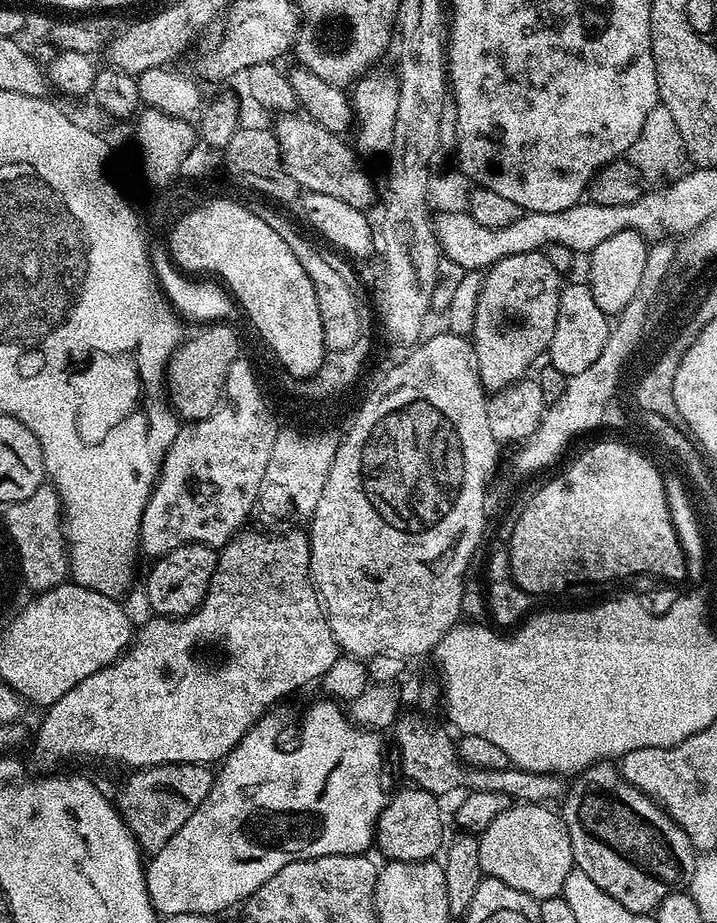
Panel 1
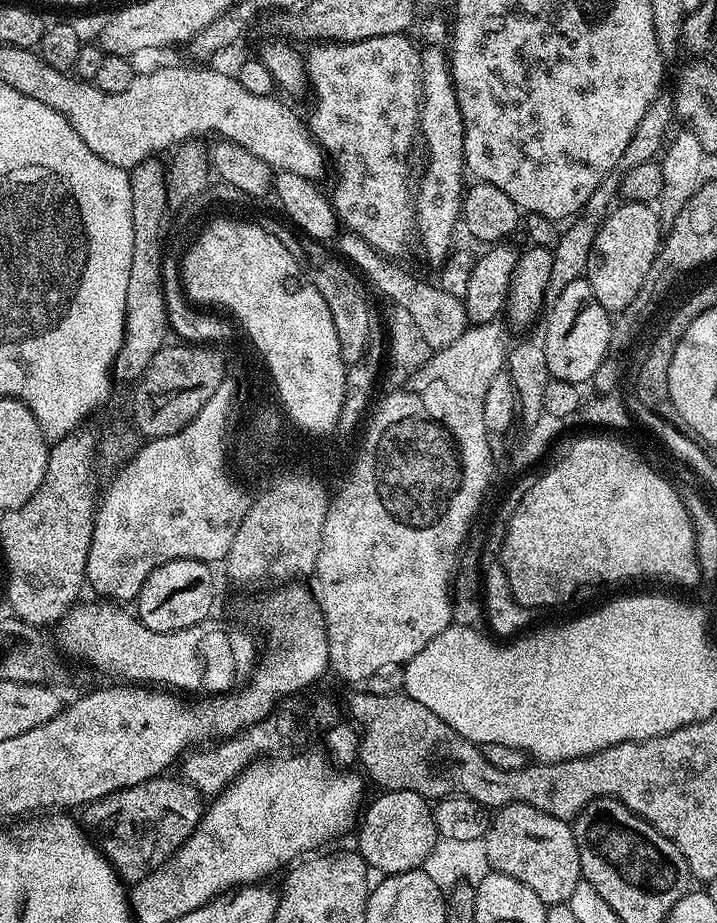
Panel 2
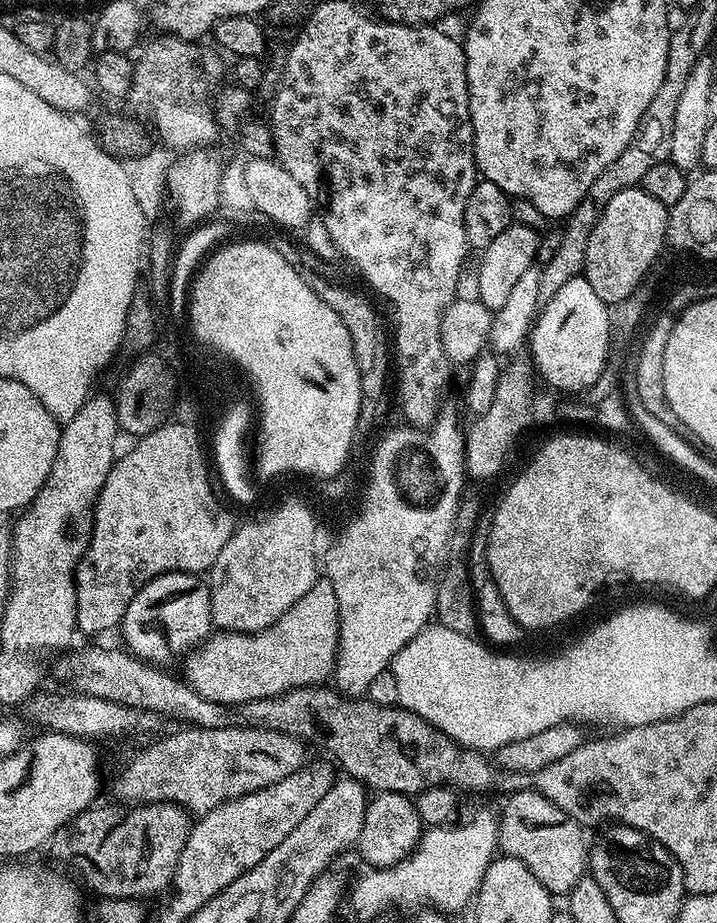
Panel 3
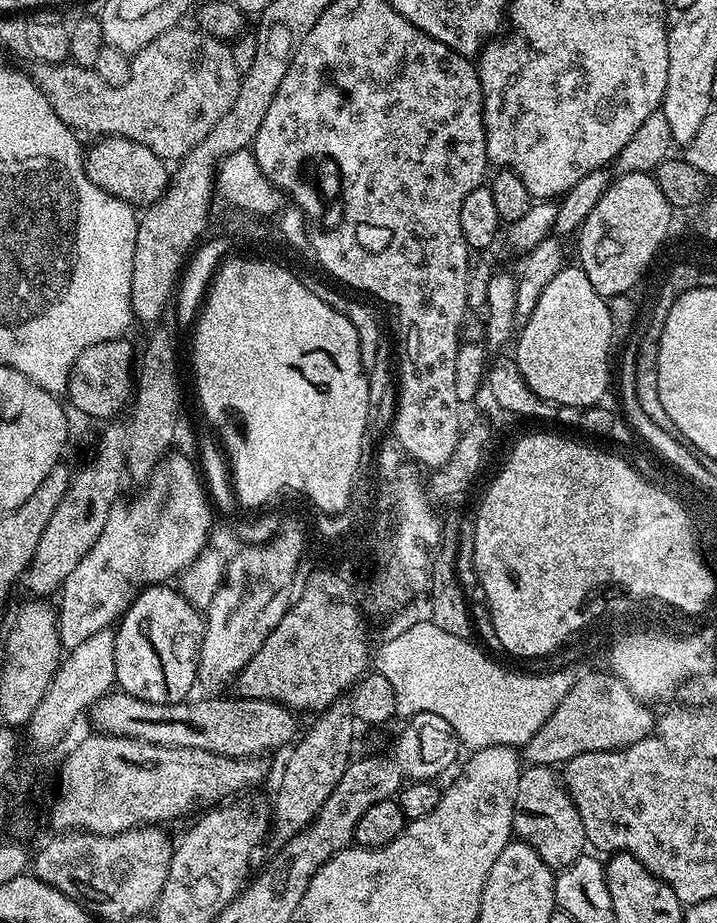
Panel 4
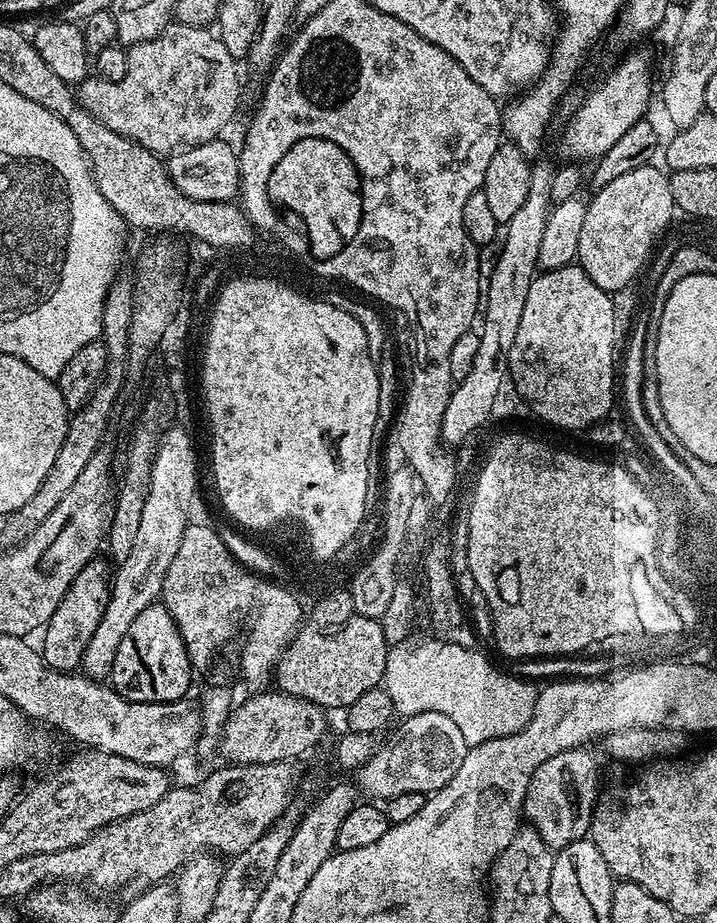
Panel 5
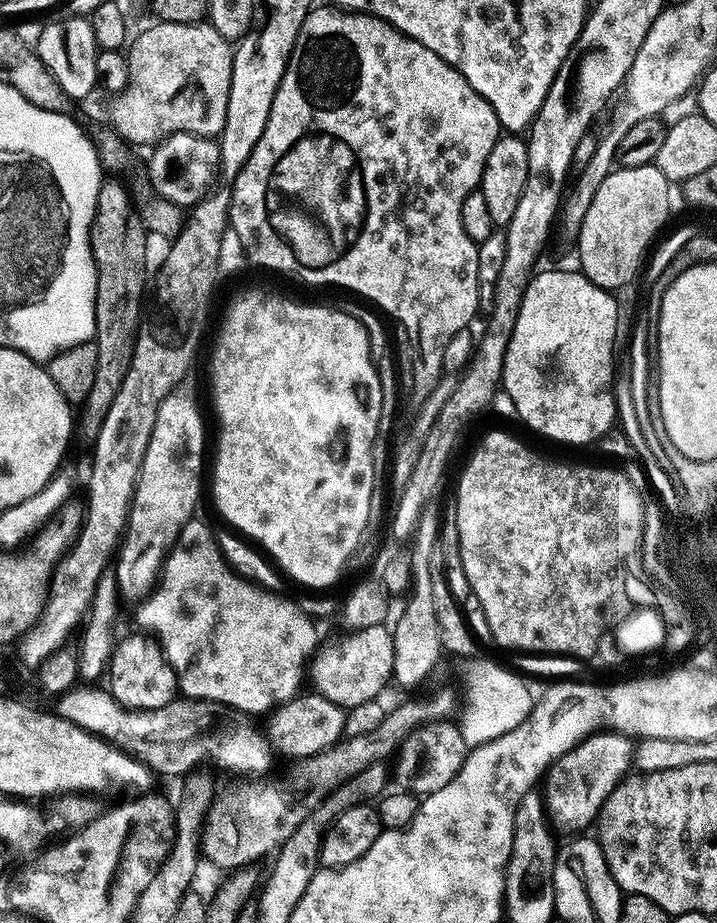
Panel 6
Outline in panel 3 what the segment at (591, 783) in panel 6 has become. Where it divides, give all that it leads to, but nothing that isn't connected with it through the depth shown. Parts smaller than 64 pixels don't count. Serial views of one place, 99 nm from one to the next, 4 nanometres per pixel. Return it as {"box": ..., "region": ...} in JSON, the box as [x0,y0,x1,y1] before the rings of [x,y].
{"box":[499,788,589,897],"region":[[[531,788],[511,793],[504,809],[499,809],[501,853],[526,866],[553,897],[571,893],[573,886],[588,872],[589,841],[584,841],[585,829],[566,810],[558,810],[550,798],[533,792]]]}

